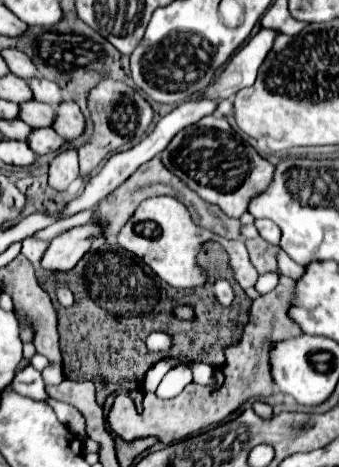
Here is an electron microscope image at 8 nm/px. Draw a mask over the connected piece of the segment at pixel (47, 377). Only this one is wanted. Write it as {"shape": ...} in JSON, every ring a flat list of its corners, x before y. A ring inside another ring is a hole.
{"shape":[[49,363,42,375,44,375,44,383,46,385,58,385,64,379,61,364]]}

